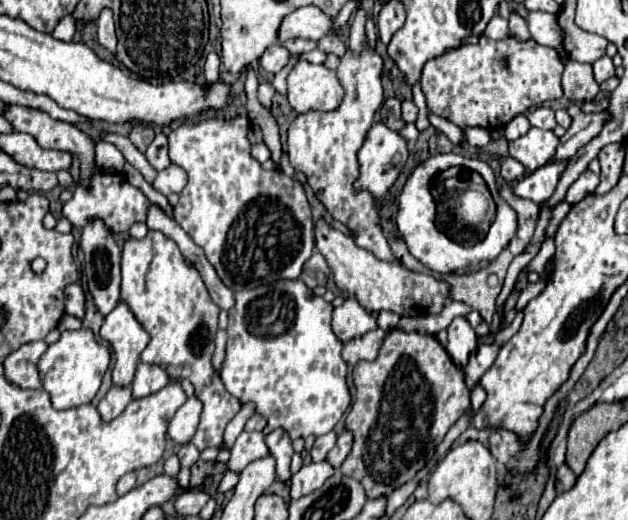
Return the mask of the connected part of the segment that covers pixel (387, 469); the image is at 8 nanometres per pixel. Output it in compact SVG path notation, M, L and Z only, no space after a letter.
M391 329L379 357L375 361L359 361L353 369L357 389L355 403L345 419L345 427L353 433L353 449L341 465L343 475L357 479L369 499L391 495L395 489L411 481L435 455L435 447L443 441L449 427L471 407L469 389L463 381L463 371L453 365L447 351L433 335L405 333Z

